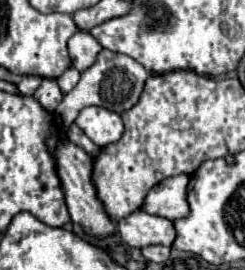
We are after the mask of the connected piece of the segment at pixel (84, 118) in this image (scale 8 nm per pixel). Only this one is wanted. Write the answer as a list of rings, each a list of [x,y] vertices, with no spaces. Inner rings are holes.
[[[96,106],[82,108],[76,118],[76,124],[100,148],[118,142],[124,132],[122,118],[116,112],[110,112],[106,108],[96,108]]]

